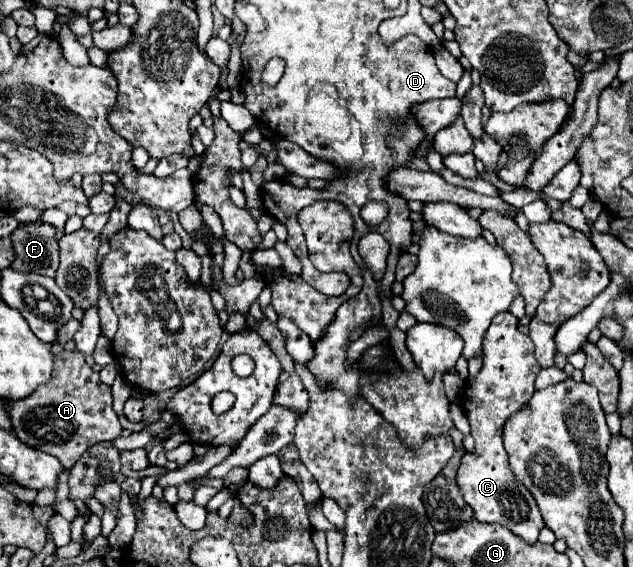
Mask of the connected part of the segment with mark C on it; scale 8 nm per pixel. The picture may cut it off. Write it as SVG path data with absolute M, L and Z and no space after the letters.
M500 312L486 336L484 336L484 364L478 376L466 384L462 396L462 408L468 416L472 436L476 440L476 448L472 454L462 456L462 464L458 468L458 488L462 490L464 502L474 510L474 518L478 522L500 522L500 526L518 534L528 544L538 542L538 534L544 528L540 510L530 494L530 490L520 484L510 466L504 450L504 424L516 410L522 410L536 392L534 378L540 372L540 364L534 358L534 344L528 334L518 330L518 318L510 312Z

